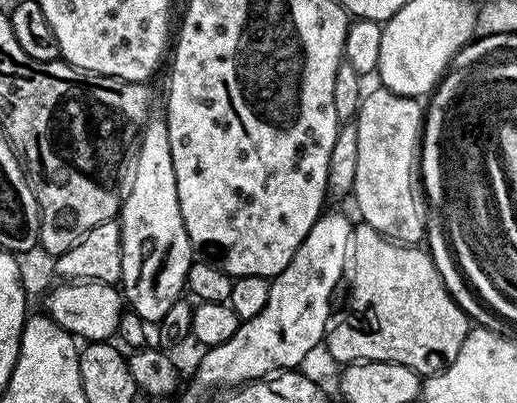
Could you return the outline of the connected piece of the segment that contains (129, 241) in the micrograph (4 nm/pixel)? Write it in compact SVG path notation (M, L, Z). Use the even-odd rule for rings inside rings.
M151 116L138 142L138 158L134 175L120 210L122 226L123 298L131 312L142 321L154 325L162 321L169 308L181 300L186 289L190 262L196 249L190 244L184 219L180 215L180 199L176 195L176 167L172 167L172 147L168 143L168 127L161 116Z

